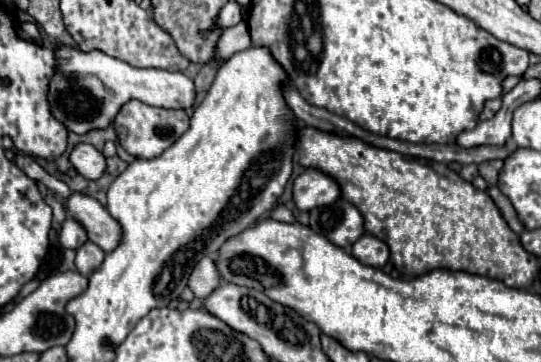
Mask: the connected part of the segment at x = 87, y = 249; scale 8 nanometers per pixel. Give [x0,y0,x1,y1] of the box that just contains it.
[76,241,104,275]

